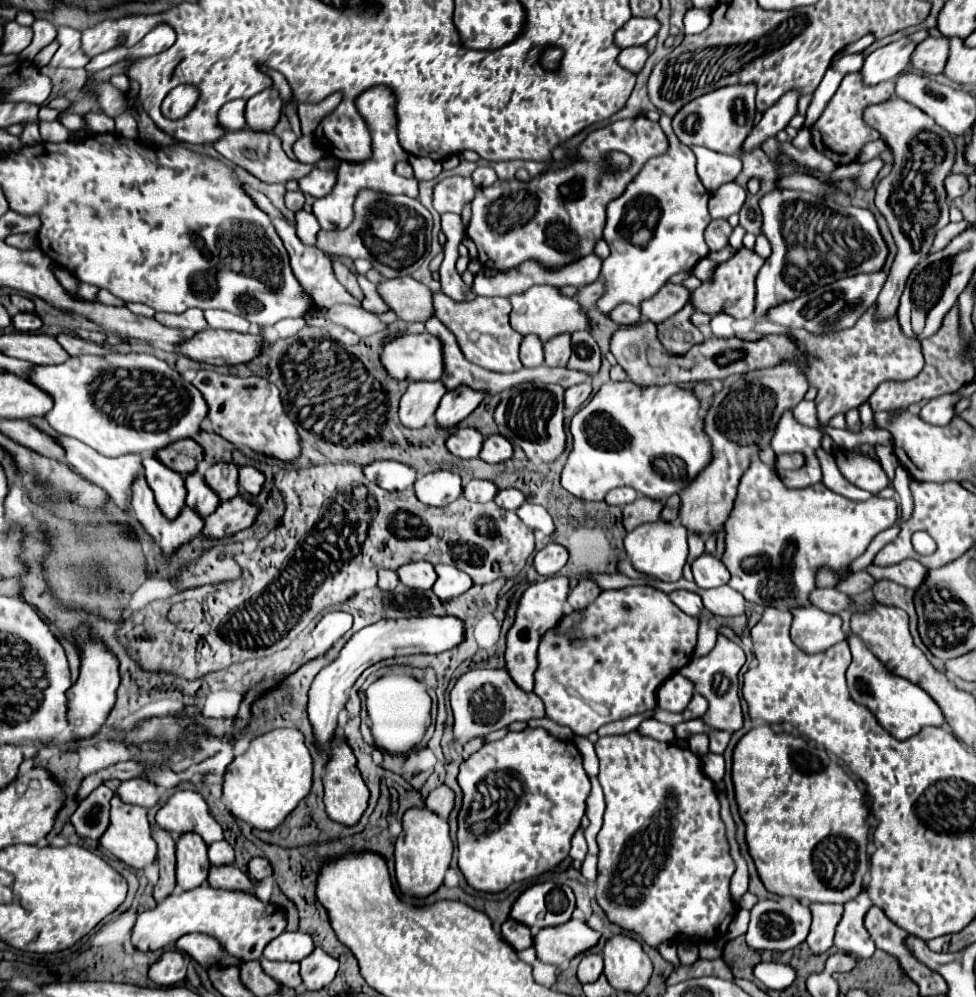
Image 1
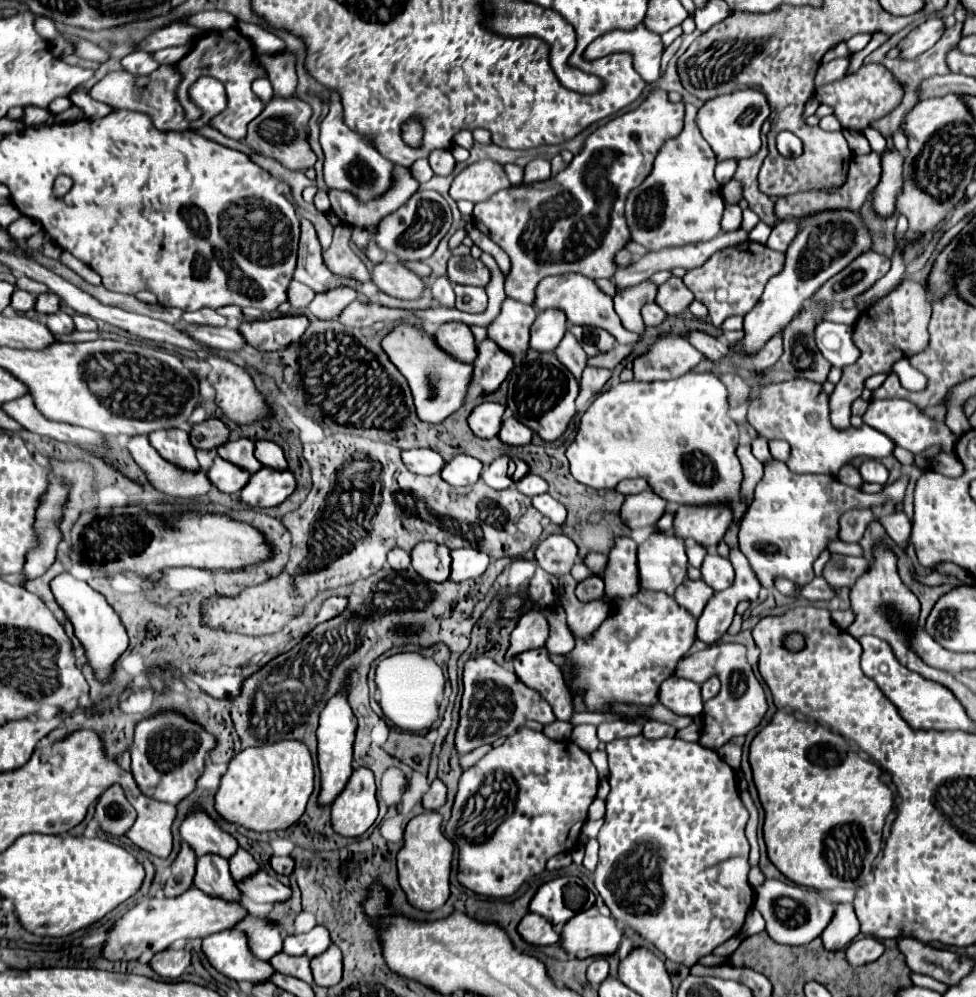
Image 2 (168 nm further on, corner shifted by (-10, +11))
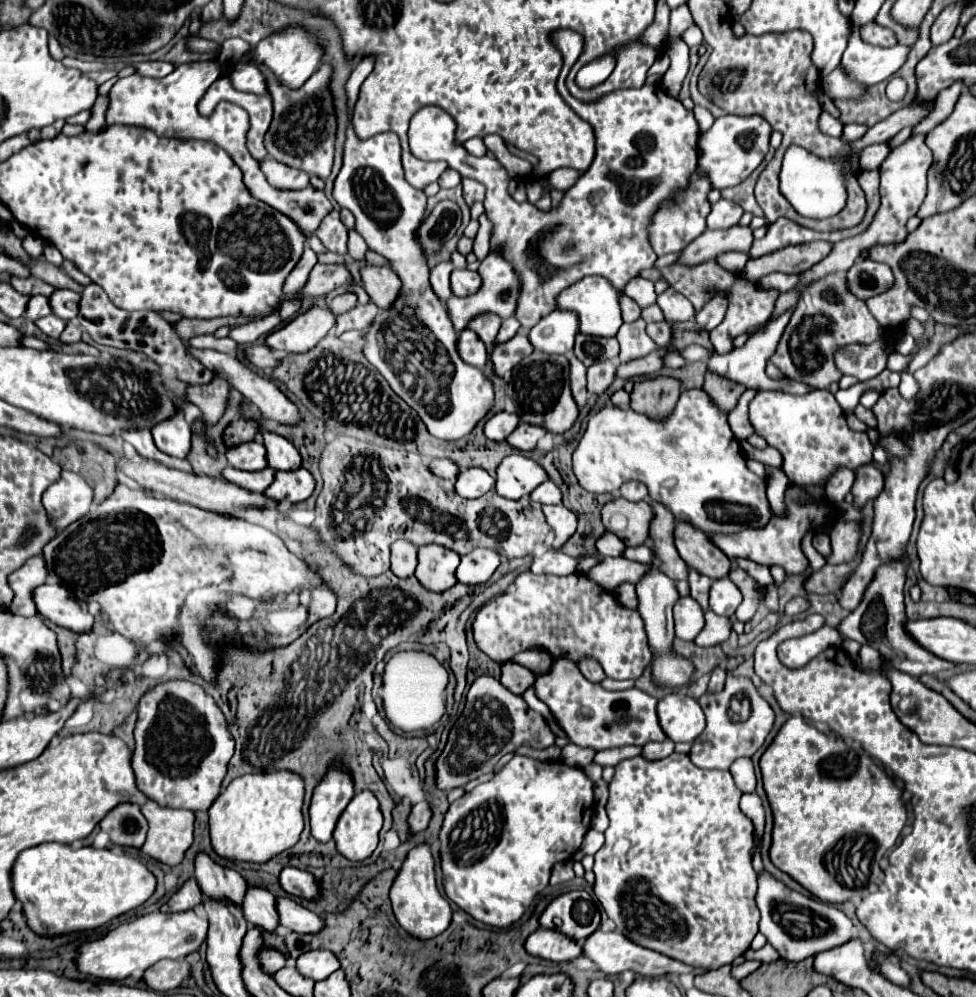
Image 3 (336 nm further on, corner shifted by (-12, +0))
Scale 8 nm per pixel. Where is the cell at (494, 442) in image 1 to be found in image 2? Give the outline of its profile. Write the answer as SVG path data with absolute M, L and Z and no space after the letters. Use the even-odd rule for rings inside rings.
M506 418L500 430L500 440L510 446L522 446L532 440L532 430L526 428L526 424L518 422L516 418Z

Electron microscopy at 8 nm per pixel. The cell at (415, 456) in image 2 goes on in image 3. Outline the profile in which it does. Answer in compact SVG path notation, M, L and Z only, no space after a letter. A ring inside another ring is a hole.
M434 459L434 461L430 461L428 467L430 467L430 471L434 471L434 475L438 475L442 479L454 481L458 475L458 467L450 459Z

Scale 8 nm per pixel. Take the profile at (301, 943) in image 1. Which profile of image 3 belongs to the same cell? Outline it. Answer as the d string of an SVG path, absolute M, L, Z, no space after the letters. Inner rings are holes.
M314 949L314 951L306 951L296 959L296 969L314 981L322 981L326 979L330 973L334 973L340 967L336 955L328 949Z

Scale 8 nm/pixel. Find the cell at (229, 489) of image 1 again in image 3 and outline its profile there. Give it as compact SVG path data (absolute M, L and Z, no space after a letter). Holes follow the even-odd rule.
M242 443L230 447L226 453L228 463L242 471L262 471L266 467L266 451L262 443Z

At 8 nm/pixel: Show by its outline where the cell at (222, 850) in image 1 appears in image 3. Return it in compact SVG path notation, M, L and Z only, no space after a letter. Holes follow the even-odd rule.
M248 885L246 887L246 903L242 903L242 911L244 911L248 923L268 929L268 931L278 929L276 899L268 889L264 889L260 885Z

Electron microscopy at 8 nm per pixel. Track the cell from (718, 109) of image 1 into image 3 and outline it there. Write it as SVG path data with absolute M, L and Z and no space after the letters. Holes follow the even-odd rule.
M724 115L714 121L698 145L698 165L708 171L714 189L726 189L742 183L766 157L772 127L760 115Z

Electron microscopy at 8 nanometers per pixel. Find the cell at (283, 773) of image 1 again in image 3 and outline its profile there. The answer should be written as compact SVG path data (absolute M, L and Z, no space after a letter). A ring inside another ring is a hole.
M272 771L236 777L210 807L210 839L218 855L264 863L296 845L302 829L304 785L292 771Z

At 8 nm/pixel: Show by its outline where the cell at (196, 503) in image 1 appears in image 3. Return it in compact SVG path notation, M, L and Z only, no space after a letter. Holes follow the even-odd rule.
M226 467L222 471L222 477L228 481L228 483L234 483L242 489L248 489L248 491L254 491L254 493L262 493L272 481L274 481L274 471L270 467L262 469L262 471L240 471L240 469L234 469L234 467Z

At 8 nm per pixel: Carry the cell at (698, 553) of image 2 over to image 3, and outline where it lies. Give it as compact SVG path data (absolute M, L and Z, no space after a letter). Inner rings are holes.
M688 569L688 581L690 581L690 595L706 611L706 607L708 607L708 591L710 591L712 579L706 579L706 575L698 575L698 571L690 571Z

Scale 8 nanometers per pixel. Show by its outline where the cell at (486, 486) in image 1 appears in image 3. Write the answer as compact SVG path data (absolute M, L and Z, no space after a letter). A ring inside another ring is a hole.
M508 455L496 471L496 493L506 499L520 499L546 479L546 471L536 461L522 455Z

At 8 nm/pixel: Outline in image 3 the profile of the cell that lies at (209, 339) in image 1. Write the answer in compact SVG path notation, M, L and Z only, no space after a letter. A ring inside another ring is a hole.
M312 307L304 315L298 315L282 329L270 333L266 337L266 345L272 351L286 351L286 353L304 353L310 351L334 325L334 315L328 309Z

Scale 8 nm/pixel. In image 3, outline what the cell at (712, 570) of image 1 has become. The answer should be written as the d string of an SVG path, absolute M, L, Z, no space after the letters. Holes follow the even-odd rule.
M728 577L712 581L712 587L710 587L710 609L714 613L732 617L740 603L742 603L742 593Z

